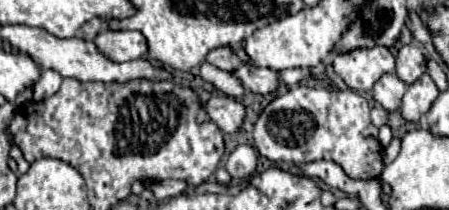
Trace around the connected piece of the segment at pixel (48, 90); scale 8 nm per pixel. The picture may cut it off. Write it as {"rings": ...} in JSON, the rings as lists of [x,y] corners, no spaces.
{"rings":[[[44,70],[40,80],[34,84],[34,100],[44,100],[56,94],[56,90],[62,84],[62,76],[56,74],[54,70]]]}

